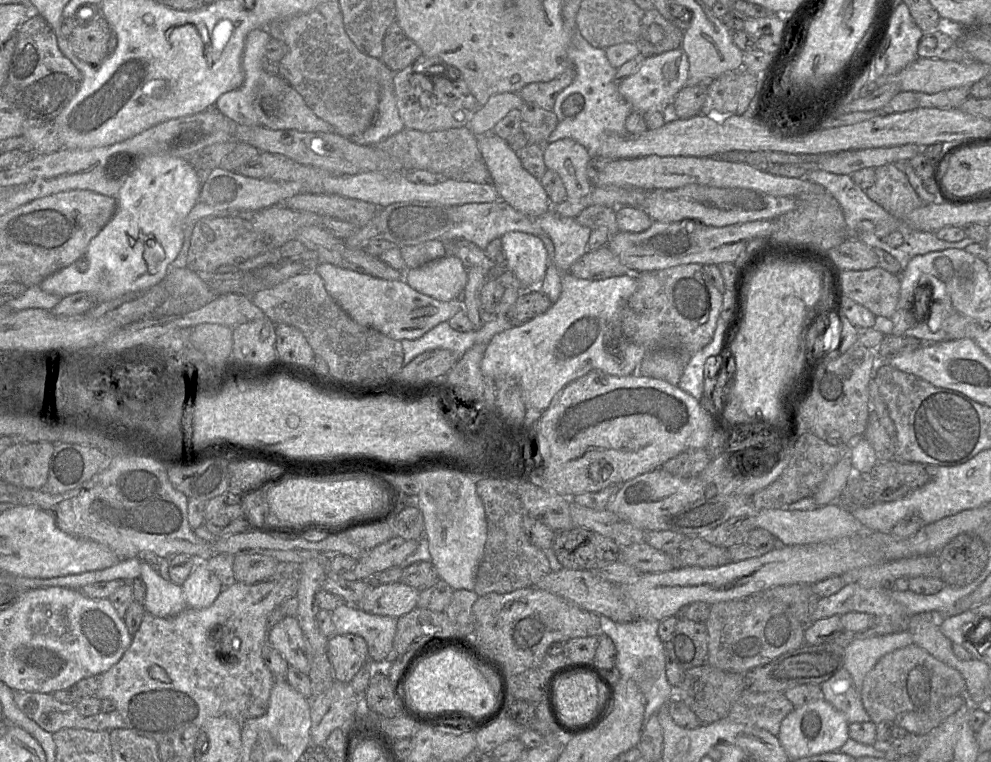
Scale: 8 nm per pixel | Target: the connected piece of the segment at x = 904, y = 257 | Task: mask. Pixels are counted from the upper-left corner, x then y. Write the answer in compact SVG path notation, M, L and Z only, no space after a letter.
M815 170L799 178L807 178L821 185L838 201L846 221L847 237L854 236L871 248L881 248L889 252L900 263L902 269L917 255L949 248L965 249L969 244L975 243L968 237L958 242L948 242L939 239L934 232L913 229L872 201L866 192L853 181L851 175Z

